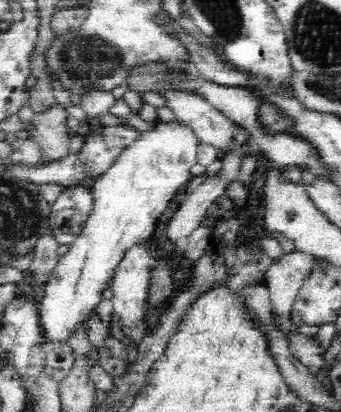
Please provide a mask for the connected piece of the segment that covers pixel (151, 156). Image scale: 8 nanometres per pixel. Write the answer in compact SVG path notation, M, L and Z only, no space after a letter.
M158 118L150 123L152 130L139 132L139 138L124 146L114 158L114 162L92 182L92 212L82 232L72 244L69 244L68 252L60 257L58 264L53 268L39 304L41 326L45 327L45 334L48 334L49 338L67 341L78 324L86 326L85 323L95 314L98 302L103 299L102 293L109 287L111 276L114 275L114 266L122 260L126 248L134 246L136 242L153 243L155 227L162 213L169 205L175 205L179 199L177 191L192 177L190 168L197 163L197 150L200 145L200 139L194 135L193 128L179 120L166 124Z

